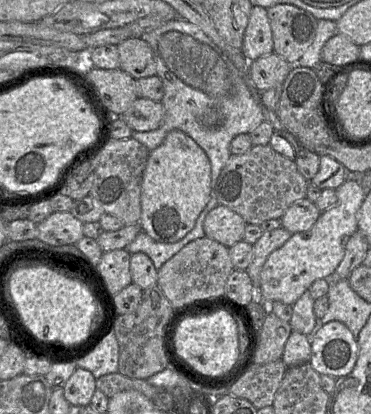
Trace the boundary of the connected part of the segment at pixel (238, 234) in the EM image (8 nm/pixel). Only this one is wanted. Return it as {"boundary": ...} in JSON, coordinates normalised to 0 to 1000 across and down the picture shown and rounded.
{"boundary":[[[604,495],[571,505],[550,531],[555,572],[623,599],[658,580],[663,534],[633,510]]]}

